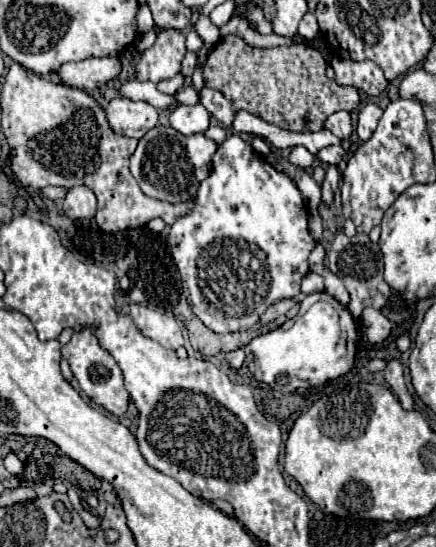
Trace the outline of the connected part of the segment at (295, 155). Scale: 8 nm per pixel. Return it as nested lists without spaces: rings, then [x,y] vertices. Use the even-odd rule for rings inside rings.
[[[296,146],[290,150],[290,156],[288,156],[290,164],[296,164],[300,168],[310,168],[314,164],[314,156],[304,148],[304,146]]]

